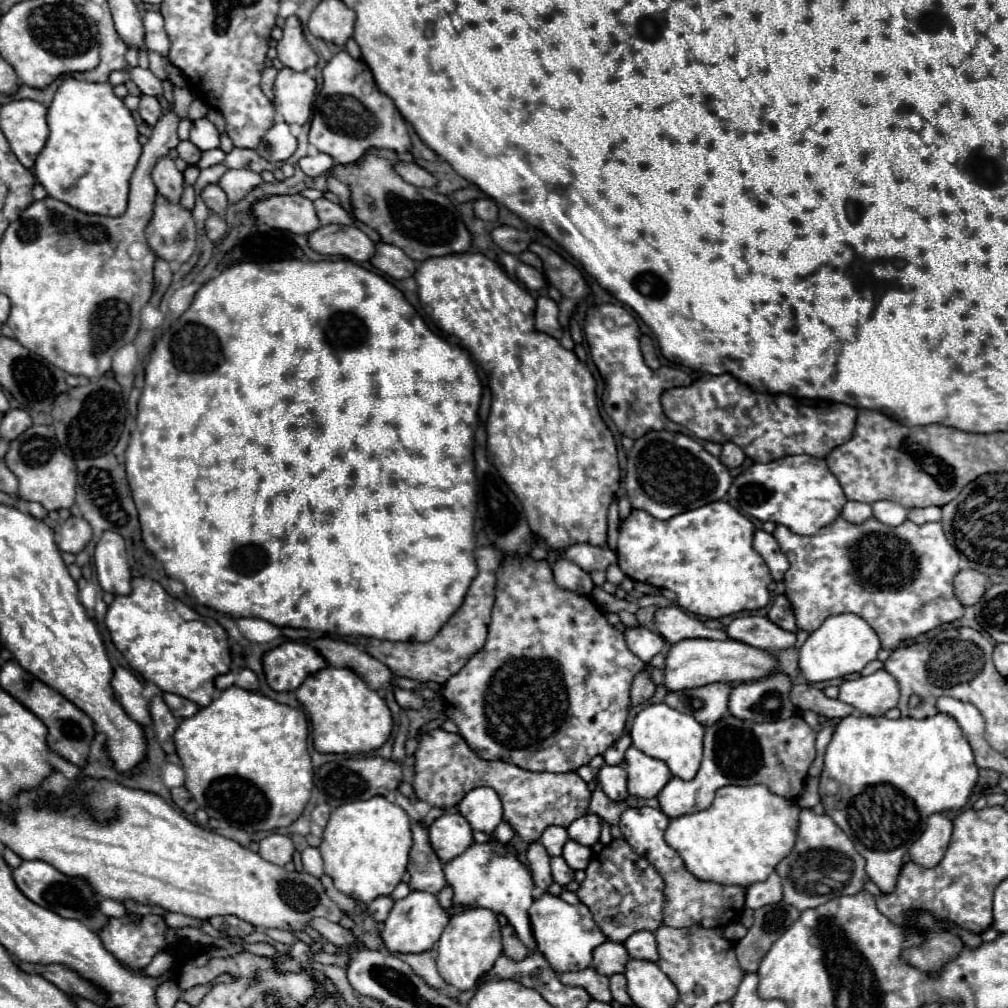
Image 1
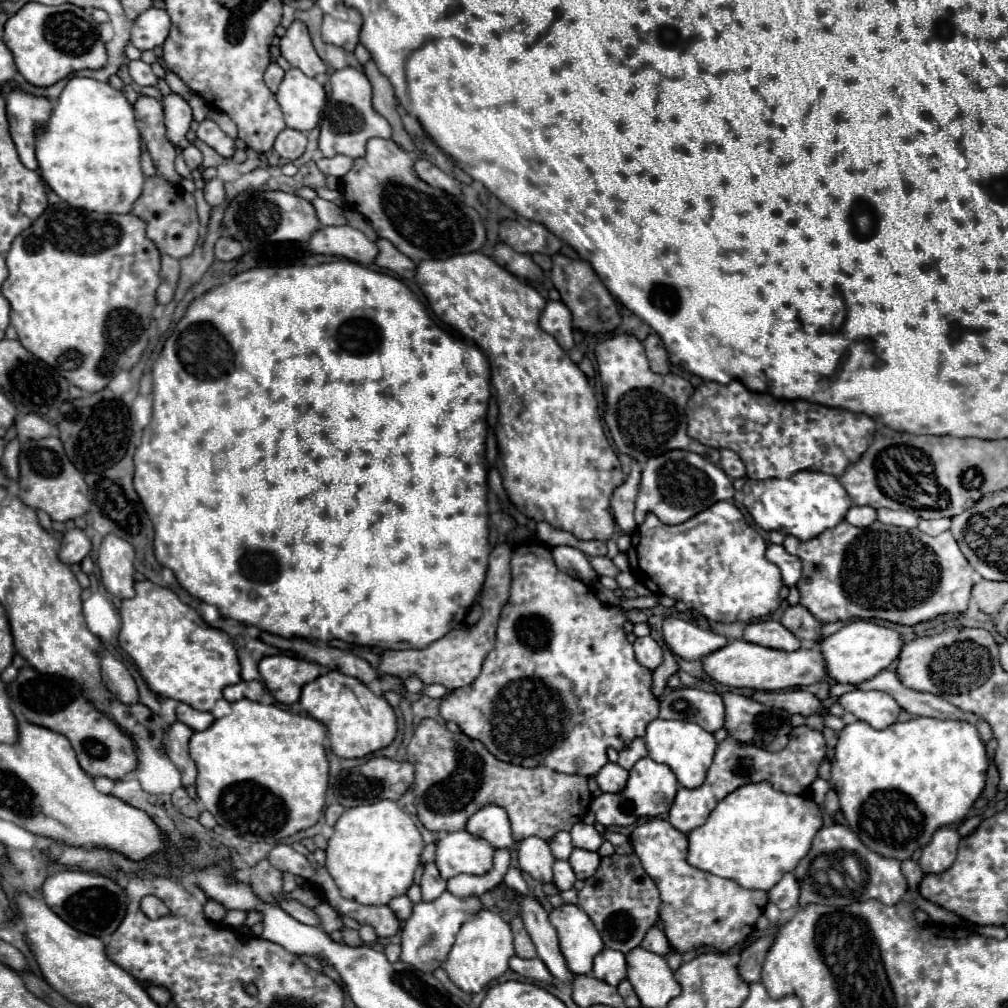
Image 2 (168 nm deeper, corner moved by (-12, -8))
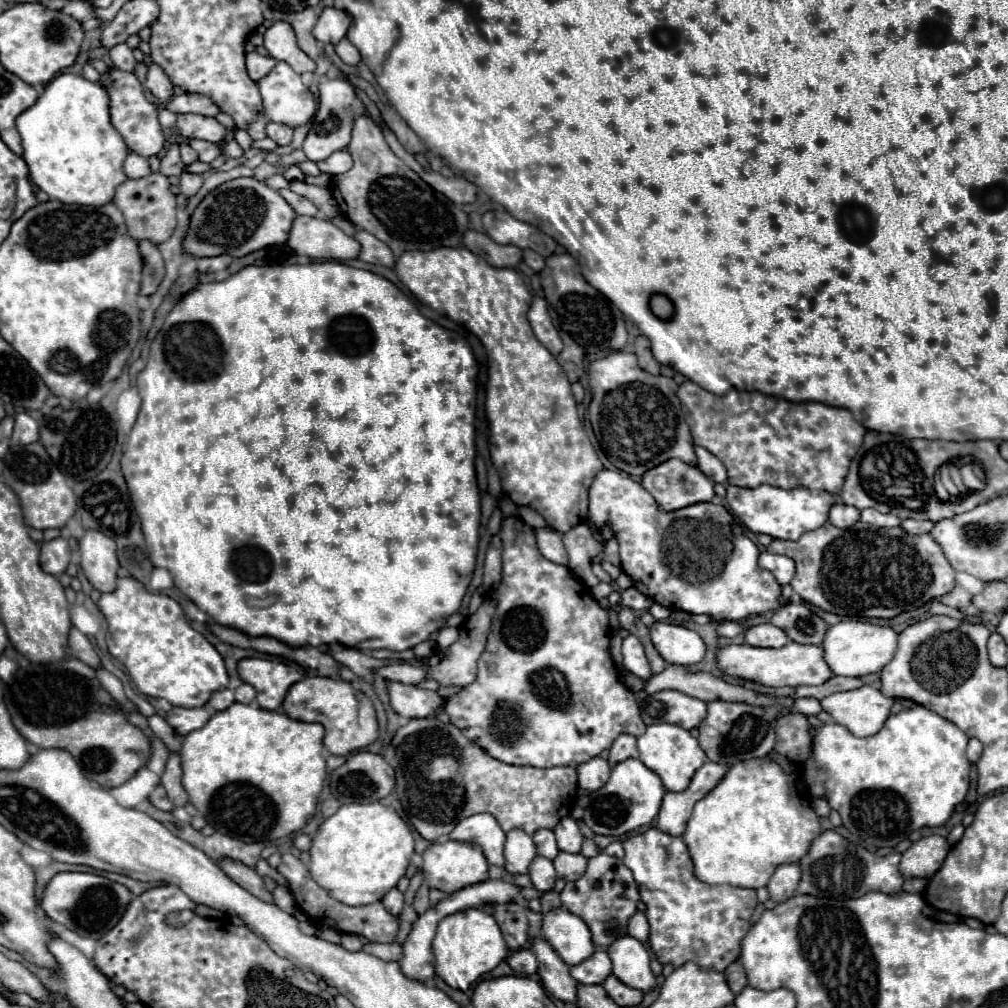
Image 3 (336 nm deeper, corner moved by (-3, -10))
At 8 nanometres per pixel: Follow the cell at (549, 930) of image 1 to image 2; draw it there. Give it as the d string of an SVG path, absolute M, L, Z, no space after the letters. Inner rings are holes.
M562 905L550 913L550 923L558 931L568 969L576 975L590 973L592 959L604 949L592 919L578 905Z

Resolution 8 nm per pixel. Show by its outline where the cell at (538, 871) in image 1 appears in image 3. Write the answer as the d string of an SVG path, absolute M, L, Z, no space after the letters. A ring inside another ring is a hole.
M513 829L507 833L505 841L505 869L511 875L529 873L531 861L537 857L533 839L523 829Z

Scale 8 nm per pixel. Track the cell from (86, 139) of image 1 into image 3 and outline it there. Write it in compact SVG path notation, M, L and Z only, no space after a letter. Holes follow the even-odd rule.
M61 73L53 81L49 81L37 103L21 113L15 123L23 139L23 159L29 167L29 177L39 189L49 195L49 199L61 201L65 205L103 207L113 201L115 189L127 181L127 175L123 173L127 145L111 123L109 95L103 85L91 83L81 75Z

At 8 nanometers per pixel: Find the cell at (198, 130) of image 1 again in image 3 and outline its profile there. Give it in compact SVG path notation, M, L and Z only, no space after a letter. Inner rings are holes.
M193 113L179 115L177 129L187 139L203 139L203 141L211 141L211 143L221 143L227 133L227 129L221 123L217 123L217 119L193 115Z

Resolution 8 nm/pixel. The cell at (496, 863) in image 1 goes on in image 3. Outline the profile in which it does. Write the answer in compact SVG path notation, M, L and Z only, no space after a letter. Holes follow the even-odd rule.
M537 937L531 941L531 951L539 961L539 977L547 993L565 1003L573 1003L577 999L577 981L569 975L569 965L561 961L561 957L553 951L549 941Z

